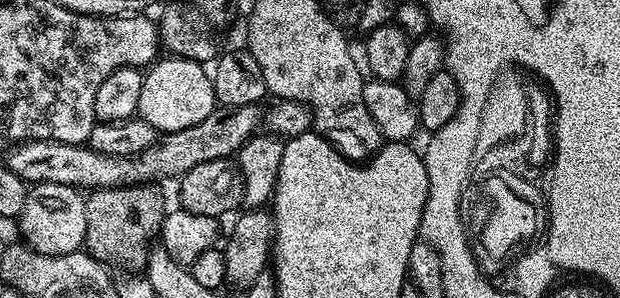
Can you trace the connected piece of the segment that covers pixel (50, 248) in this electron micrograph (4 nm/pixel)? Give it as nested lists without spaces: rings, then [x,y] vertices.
[[[37,183],[28,190],[17,220],[22,242],[36,255],[64,255],[80,250],[85,243],[87,201],[78,187]]]

